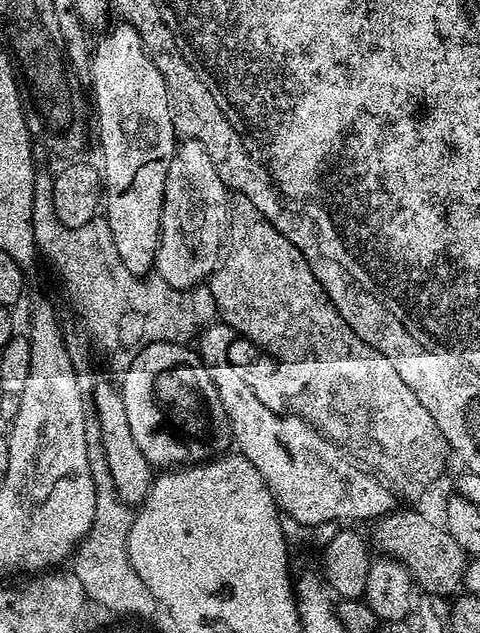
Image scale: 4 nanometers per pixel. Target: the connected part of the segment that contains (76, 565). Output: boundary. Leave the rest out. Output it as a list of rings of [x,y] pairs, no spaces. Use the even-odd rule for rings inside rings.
[[[112,527],[96,532],[90,530],[72,555],[72,562],[71,572],[79,584],[83,584],[86,599],[99,601],[113,610],[114,615],[137,614],[140,610],[149,614],[153,606],[158,605],[155,595],[147,588],[147,584],[143,584],[143,580],[139,580],[139,572],[135,572],[129,563],[129,545],[123,536],[123,528],[118,532]]]

